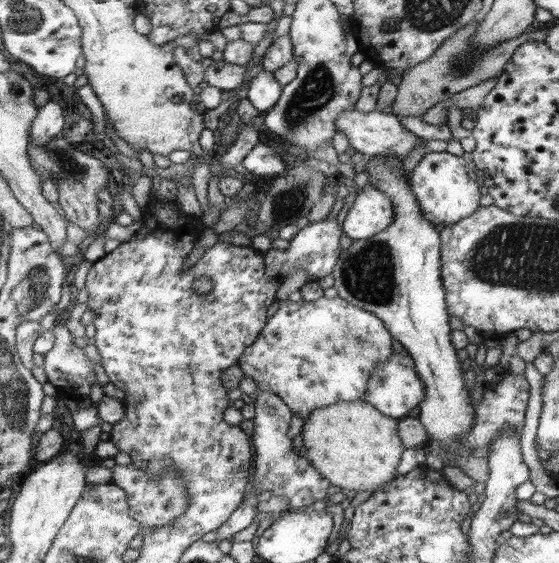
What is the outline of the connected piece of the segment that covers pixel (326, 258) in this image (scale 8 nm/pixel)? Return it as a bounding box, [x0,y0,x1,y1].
[263,216,343,281]

